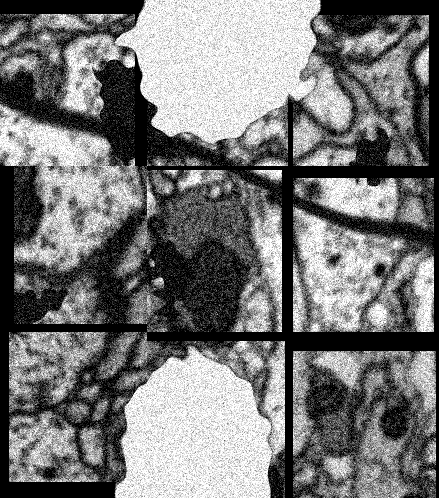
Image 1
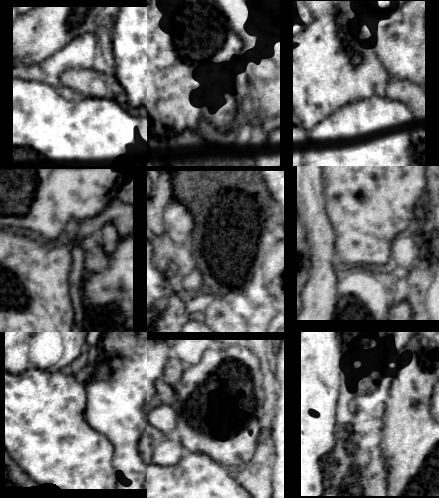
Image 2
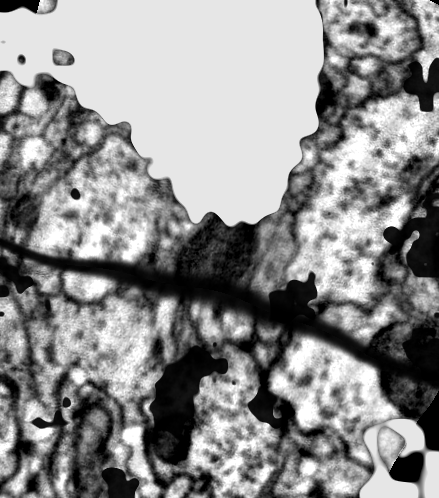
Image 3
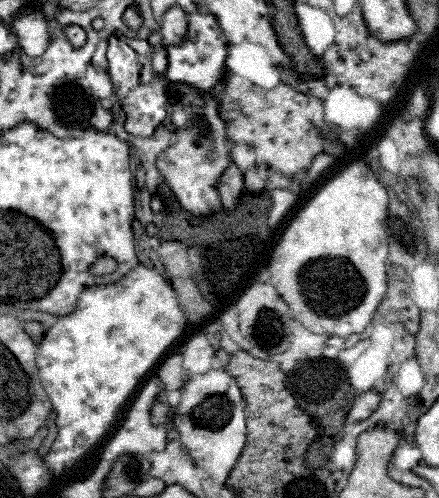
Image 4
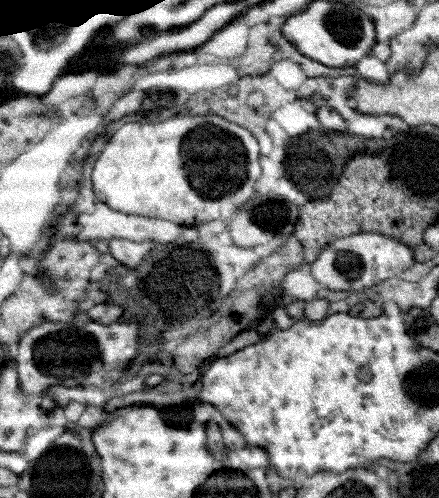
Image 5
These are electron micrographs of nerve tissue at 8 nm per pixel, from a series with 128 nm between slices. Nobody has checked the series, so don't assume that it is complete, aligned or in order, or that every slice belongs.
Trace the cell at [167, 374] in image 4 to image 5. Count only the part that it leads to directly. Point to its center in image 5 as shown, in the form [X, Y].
[316, 309]

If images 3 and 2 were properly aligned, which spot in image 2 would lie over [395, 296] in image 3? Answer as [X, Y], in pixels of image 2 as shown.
[46, 243]

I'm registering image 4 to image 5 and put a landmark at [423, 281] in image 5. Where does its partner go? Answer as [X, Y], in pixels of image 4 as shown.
[185, 478]

